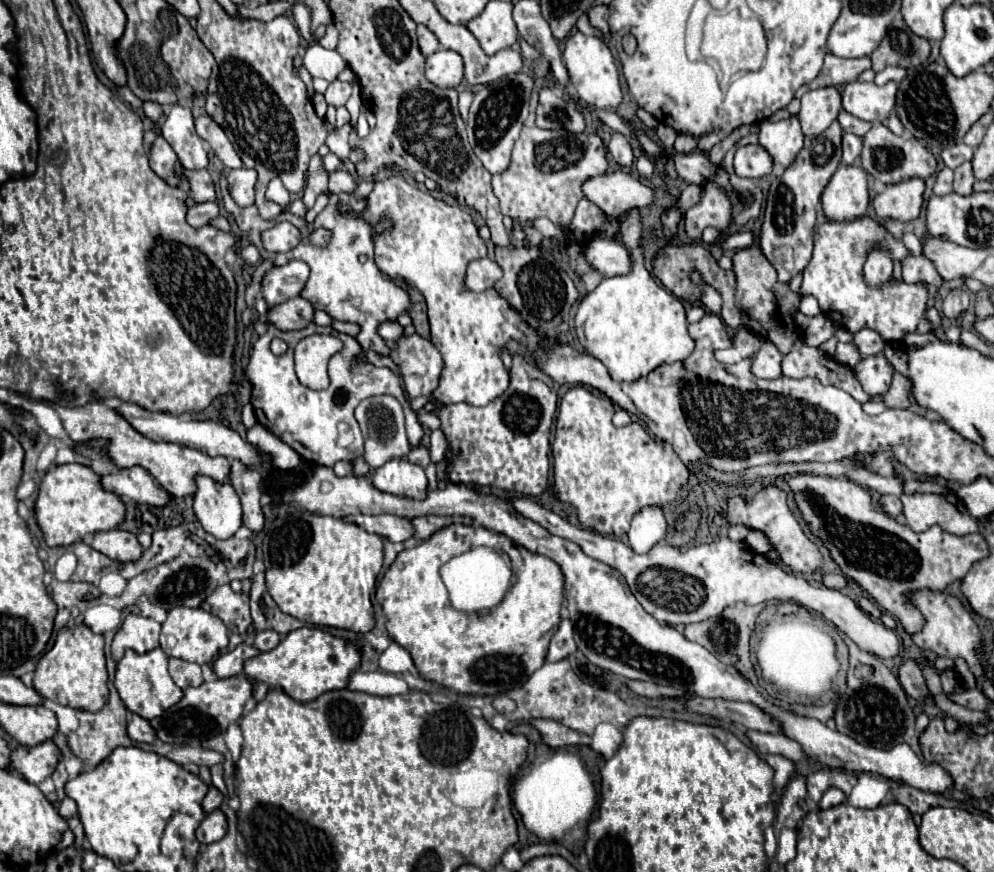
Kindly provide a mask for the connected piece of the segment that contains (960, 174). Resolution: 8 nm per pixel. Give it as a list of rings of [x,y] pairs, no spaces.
[[[964,162],[962,166],[958,166],[954,170],[954,192],[956,194],[962,194],[962,196],[972,194],[972,184],[974,182],[976,182],[976,178],[974,178],[970,162]]]

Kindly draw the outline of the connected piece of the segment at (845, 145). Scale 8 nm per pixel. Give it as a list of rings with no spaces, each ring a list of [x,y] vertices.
[[[844,134],[842,136],[842,162],[844,164],[856,164],[862,152],[862,138],[856,134]]]

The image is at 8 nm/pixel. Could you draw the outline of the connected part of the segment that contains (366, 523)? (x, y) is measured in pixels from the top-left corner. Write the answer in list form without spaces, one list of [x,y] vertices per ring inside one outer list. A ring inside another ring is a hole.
[[[356,514],[356,516],[346,516],[344,522],[352,522],[370,534],[388,538],[390,542],[404,542],[406,538],[414,536],[414,528],[408,522],[408,518],[400,518],[392,514],[378,514],[378,516]]]

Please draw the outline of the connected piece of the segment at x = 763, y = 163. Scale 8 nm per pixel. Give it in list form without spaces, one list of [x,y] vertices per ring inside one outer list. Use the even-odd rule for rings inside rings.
[[[742,146],[734,156],[734,172],[742,178],[764,178],[772,172],[774,160],[762,146]]]

